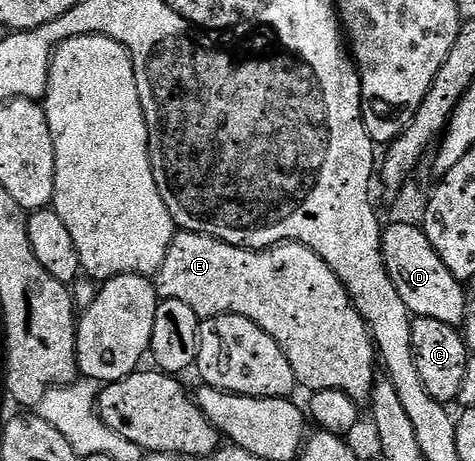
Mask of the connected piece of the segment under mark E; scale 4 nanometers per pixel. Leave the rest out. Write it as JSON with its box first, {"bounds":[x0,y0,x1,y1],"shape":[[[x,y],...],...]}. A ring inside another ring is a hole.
{"bounds":[156,231,376,401],"shape":[[[179,231],[168,246],[164,266],[160,266],[156,277],[156,287],[161,299],[185,302],[200,318],[239,316],[256,322],[264,334],[276,338],[276,346],[284,350],[284,358],[288,358],[288,366],[292,366],[295,381],[306,390],[344,390],[344,394],[356,401],[369,401],[376,379],[374,341],[340,278],[336,278],[333,270],[311,248],[288,243],[253,252],[251,248],[237,248],[204,234]]]}

